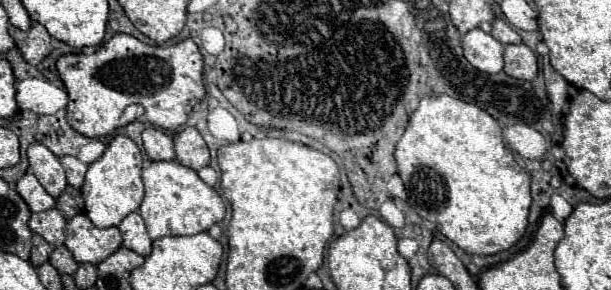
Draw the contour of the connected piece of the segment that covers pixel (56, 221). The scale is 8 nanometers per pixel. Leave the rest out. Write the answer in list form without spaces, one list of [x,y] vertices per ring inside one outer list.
[[[52,208],[52,210],[44,210],[38,214],[30,216],[28,222],[30,230],[40,234],[50,246],[62,246],[64,244],[64,226],[66,226],[66,218],[60,214],[60,210]]]

